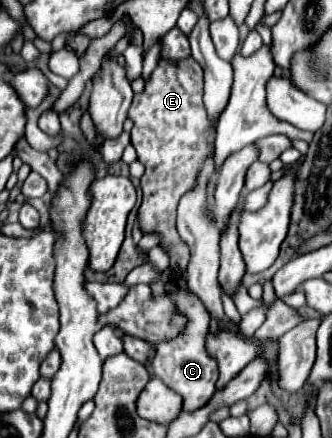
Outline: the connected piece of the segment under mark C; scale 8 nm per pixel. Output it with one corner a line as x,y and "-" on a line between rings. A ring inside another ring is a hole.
178,289
172,295
172,301
180,313
188,315
188,325
184,327
184,333
178,335
176,339
156,345
152,369
168,387
172,387
178,395
182,395
182,411
192,413
192,411
204,407
216,391
218,367
216,367
216,361
204,349
204,339
206,339
206,333
210,327
210,315
208,315
204,303
200,303
200,299
192,291

